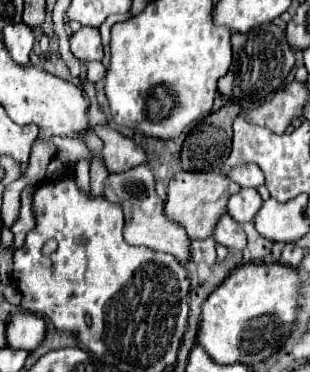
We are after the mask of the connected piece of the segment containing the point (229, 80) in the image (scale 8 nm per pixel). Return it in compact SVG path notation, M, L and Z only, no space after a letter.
M264 23L248 33L232 35L232 65L228 73L218 81L218 89L222 95L238 101L242 109L250 109L252 105L268 99L276 91L280 91L286 83L288 73L294 67L294 51L286 41L284 29L274 23Z

